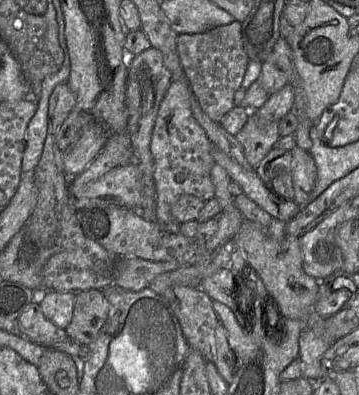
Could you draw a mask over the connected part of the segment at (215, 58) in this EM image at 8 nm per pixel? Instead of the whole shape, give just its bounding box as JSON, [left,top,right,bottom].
[177,20,249,123]

